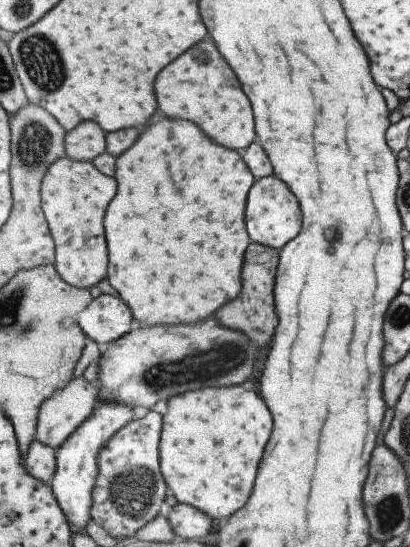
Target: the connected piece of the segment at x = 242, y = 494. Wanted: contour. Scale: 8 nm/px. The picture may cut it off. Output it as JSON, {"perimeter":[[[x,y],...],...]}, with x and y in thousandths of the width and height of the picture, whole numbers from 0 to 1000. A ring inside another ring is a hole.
{"perimeter":[[[559,706],[559,709],[490,709],[490,713],[476,713],[476,717],[451,717],[441,724],[427,724],[407,735],[407,753],[395,761],[395,782],[390,792],[390,804],[385,814],[385,848],[393,872],[400,885],[422,901],[422,909],[432,920],[456,920],[459,925],[495,936],[507,945],[507,951],[534,951],[539,947],[554,947],[563,943],[573,932],[583,932],[607,903],[612,903],[612,892],[617,892],[617,878],[622,878],[622,863],[627,863],[627,852],[632,852],[632,841],[637,841],[637,830],[641,830],[641,819],[646,819],[646,808],[656,801],[656,790],[661,790],[661,761],[641,739],[641,731],[617,717],[617,713],[593,713],[588,706]]]}

